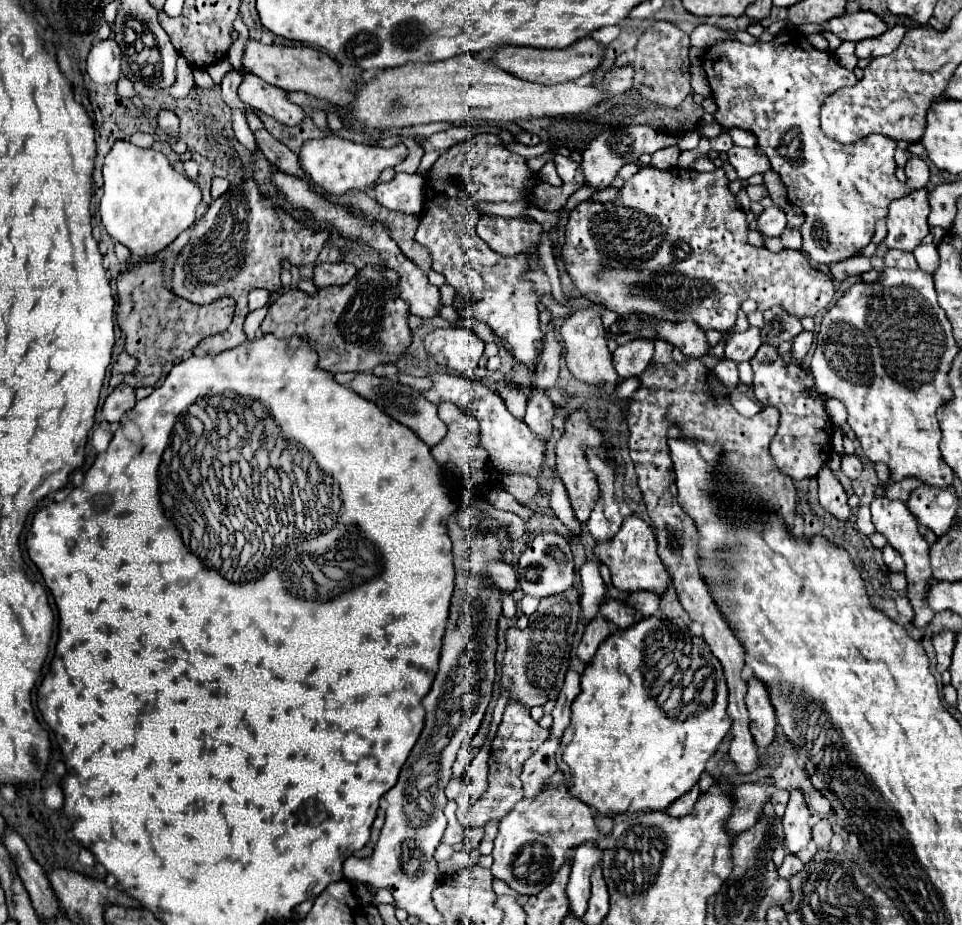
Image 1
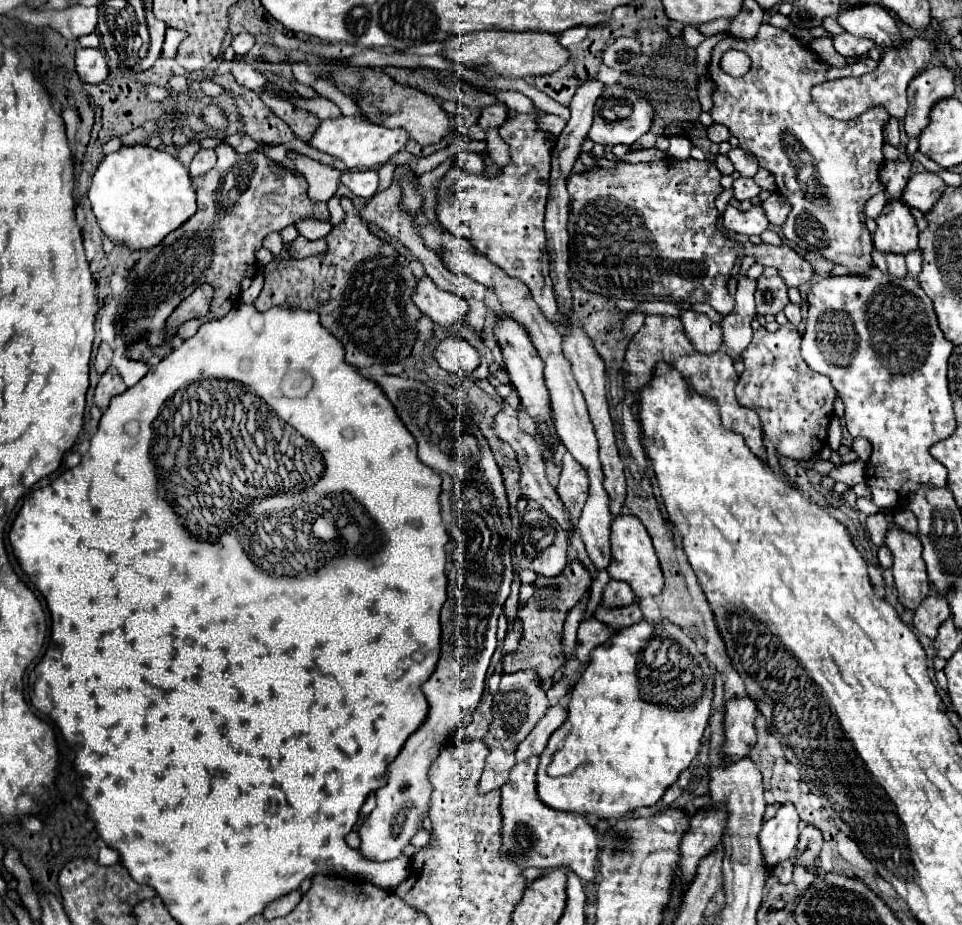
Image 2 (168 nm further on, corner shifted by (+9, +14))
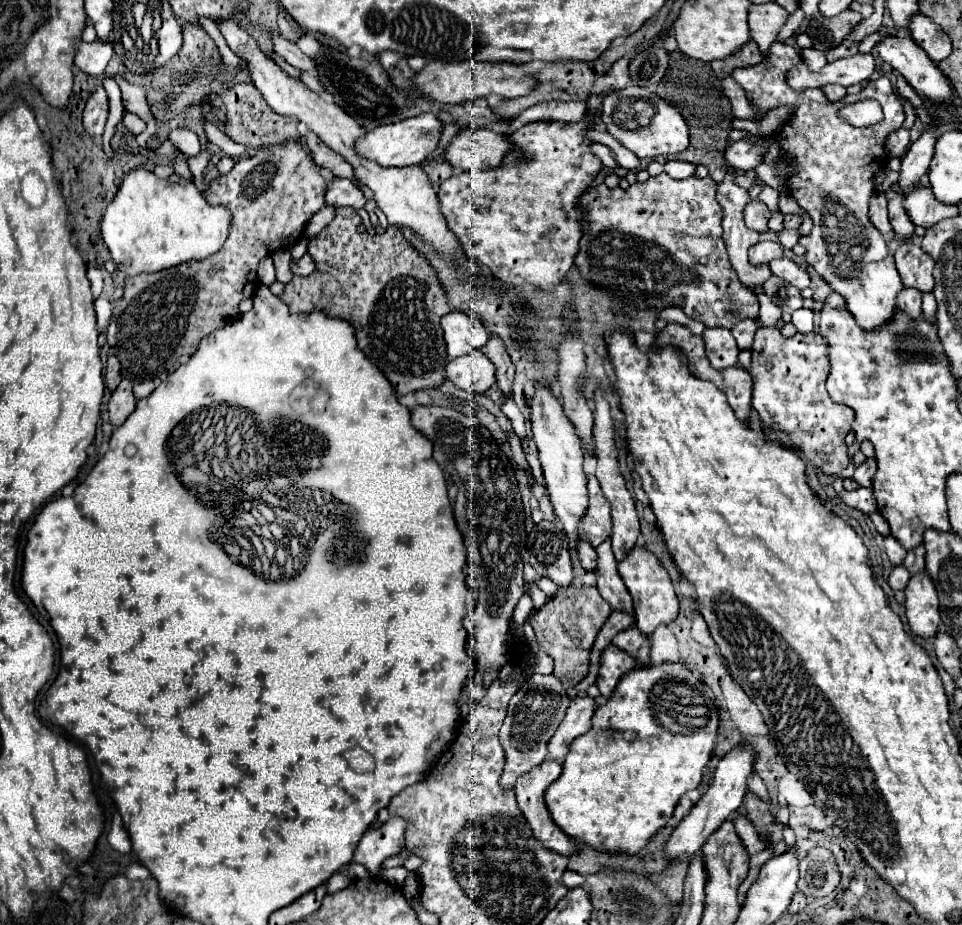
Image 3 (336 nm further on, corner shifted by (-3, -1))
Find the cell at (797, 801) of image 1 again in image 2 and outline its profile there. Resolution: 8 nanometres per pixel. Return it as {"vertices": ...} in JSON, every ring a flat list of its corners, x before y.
{"vertices":[[792,805,778,807,776,815,762,825,760,849,762,849,768,875,778,863,782,863,784,859,790,859,798,843,798,825,800,825,800,819]]}

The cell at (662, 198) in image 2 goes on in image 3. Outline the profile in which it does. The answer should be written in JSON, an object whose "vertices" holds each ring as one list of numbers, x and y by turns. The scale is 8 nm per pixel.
{"vertices":[[666,172,648,178,646,182,634,182,630,184,628,190,622,188,608,188,604,184,588,188,582,198,580,198,580,226,582,226,582,240,580,240,580,250,574,258,574,264,578,268,578,272,582,274,582,278,586,278,594,288,602,290,606,296,610,296,614,302,622,304,624,308,634,308,634,310,660,310,662,306,678,306,682,308,682,312,688,318,694,318,702,324,706,324,708,328,732,328,732,324,738,324,744,318,756,318,758,316,758,300,754,296,752,290,748,290,744,284,740,284,740,280,736,278,736,272,732,270,728,256,726,256,726,246,722,240,722,212,720,212,720,204,716,202,716,182,706,176,706,178,698,178,698,176,690,176,686,180,672,180]]}

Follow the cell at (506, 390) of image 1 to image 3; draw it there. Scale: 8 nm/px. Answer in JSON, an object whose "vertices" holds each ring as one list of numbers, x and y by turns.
{"vertices":[[580,538,578,544,576,544,576,558,580,560,580,564,582,564,584,570,594,570,594,568,596,568,596,552,594,552,594,548,592,548,588,542,584,542,582,538]]}

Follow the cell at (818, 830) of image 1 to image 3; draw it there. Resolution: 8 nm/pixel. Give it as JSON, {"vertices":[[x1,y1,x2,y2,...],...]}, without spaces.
{"vertices":[[814,848,800,860,798,890,808,898,828,896,840,882,836,858,826,848]]}

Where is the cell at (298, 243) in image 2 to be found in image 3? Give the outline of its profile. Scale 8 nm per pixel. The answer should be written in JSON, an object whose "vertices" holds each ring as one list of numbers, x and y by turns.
{"vertices":[[308,252,298,262,292,262,292,272,298,276,310,276,314,270,316,270,316,262]]}

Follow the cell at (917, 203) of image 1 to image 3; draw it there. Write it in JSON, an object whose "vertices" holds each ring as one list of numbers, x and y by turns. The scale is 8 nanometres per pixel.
{"vertices":[[902,242,894,252,894,260,904,286,918,288,920,292,930,292,934,288,934,260,918,244]]}

